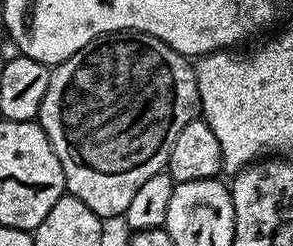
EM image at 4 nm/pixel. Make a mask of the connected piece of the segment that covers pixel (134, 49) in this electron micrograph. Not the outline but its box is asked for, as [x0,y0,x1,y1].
[37,32,199,218]

